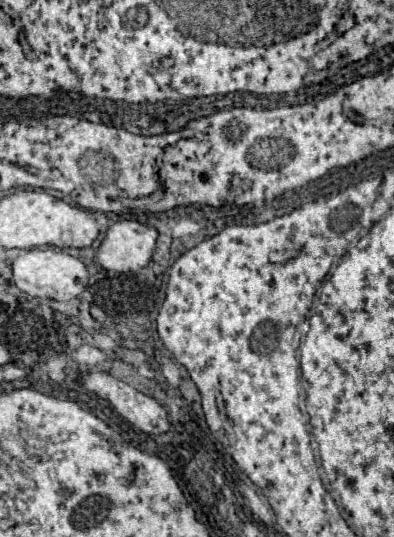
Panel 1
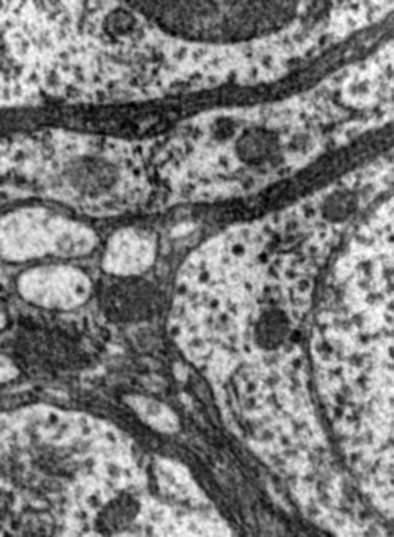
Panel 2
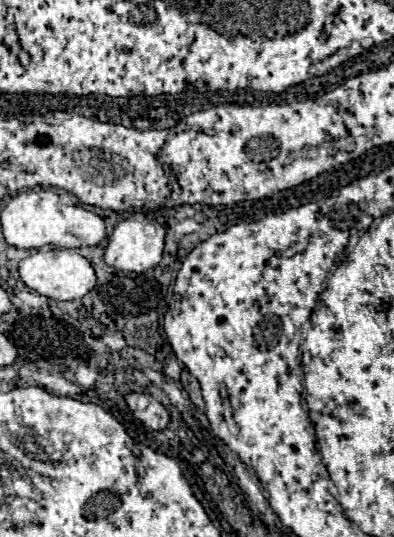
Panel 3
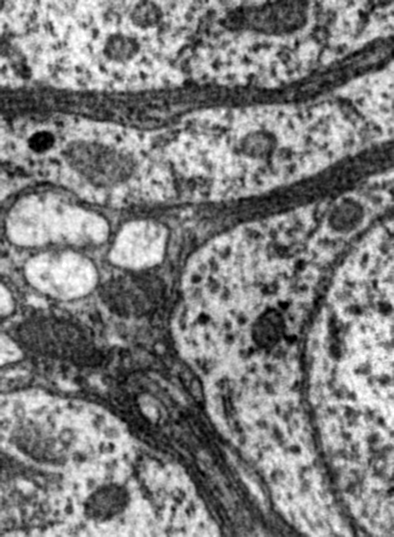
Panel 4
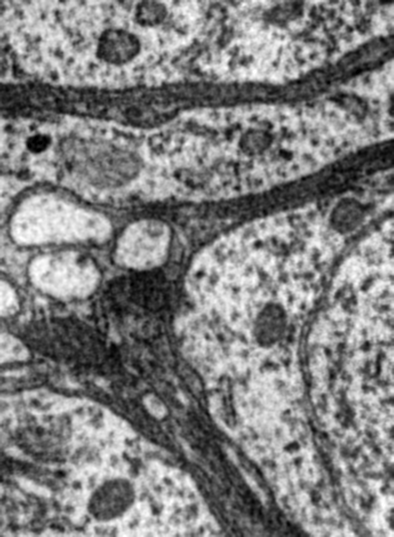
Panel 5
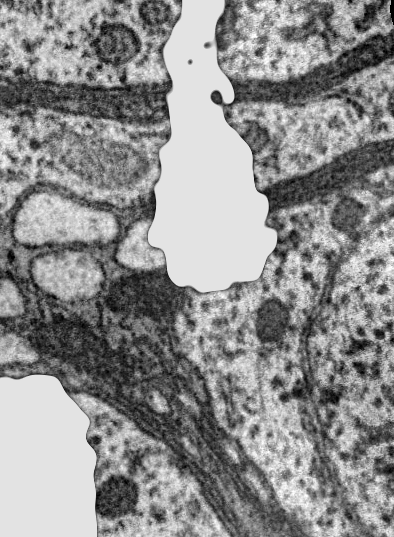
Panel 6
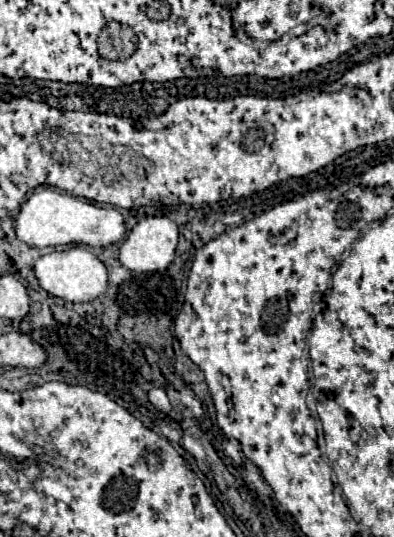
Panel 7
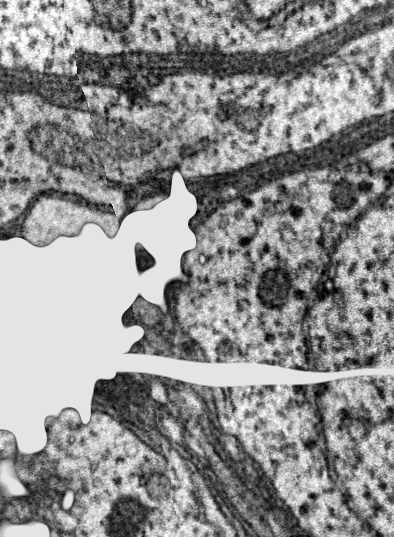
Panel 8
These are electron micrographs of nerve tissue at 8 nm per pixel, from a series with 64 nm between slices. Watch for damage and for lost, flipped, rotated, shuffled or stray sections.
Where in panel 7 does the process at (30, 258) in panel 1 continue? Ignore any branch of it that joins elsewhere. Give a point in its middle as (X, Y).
(76, 275)

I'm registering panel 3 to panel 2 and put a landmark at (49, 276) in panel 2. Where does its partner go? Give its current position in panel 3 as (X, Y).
(49, 264)

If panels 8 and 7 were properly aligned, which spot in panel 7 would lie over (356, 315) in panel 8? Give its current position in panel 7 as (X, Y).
(359, 330)

